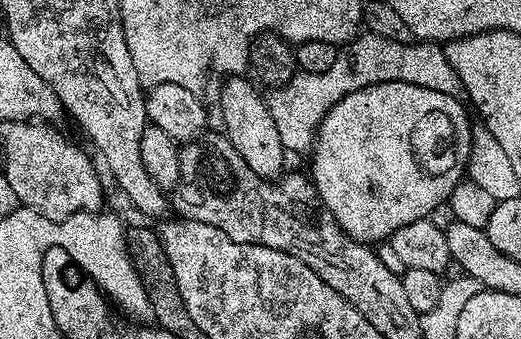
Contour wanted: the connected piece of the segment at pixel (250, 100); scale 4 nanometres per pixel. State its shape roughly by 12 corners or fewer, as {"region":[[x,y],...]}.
{"region":[[244,75],[219,86],[222,133],[254,175],[285,172],[265,94]]}

